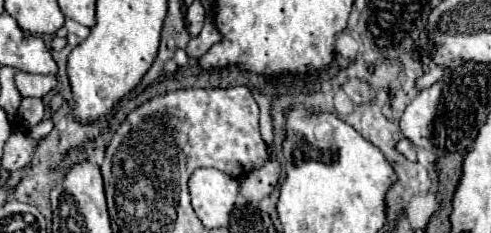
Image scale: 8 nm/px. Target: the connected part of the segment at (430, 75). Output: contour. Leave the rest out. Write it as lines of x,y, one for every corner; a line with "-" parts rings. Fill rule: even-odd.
434,66
432,68
426,68
424,72
424,76
416,82
418,84
418,88
428,88
428,86
432,86
436,80
440,80
448,70
444,66

